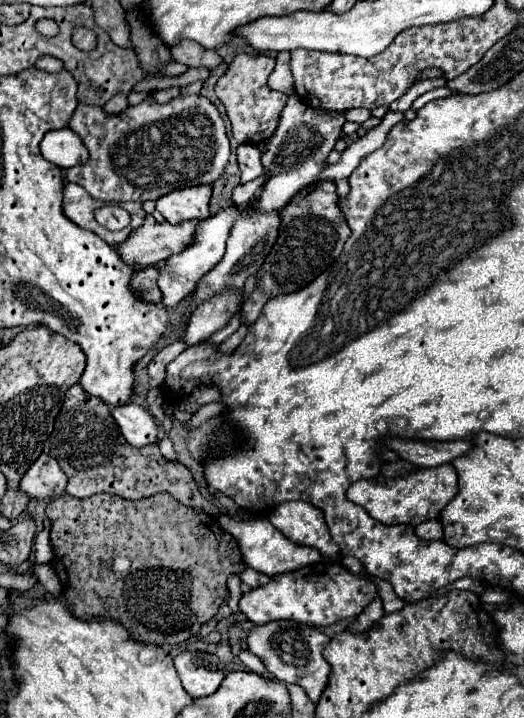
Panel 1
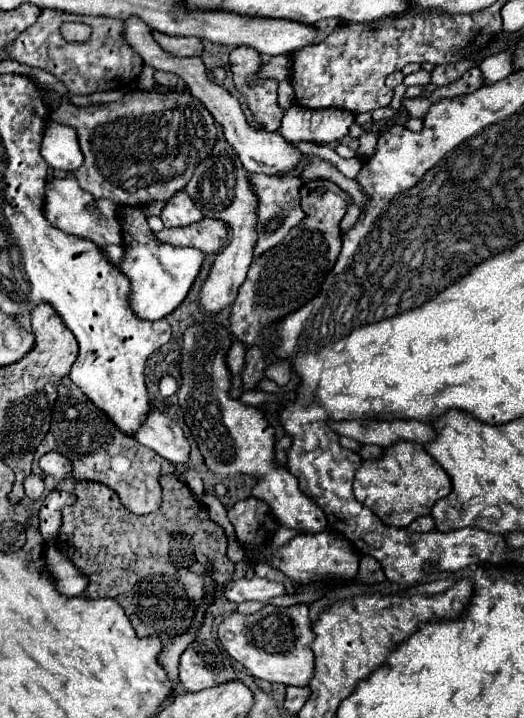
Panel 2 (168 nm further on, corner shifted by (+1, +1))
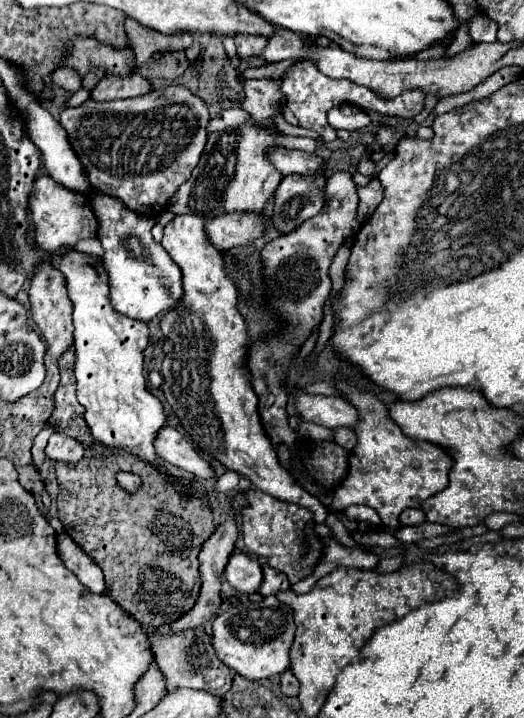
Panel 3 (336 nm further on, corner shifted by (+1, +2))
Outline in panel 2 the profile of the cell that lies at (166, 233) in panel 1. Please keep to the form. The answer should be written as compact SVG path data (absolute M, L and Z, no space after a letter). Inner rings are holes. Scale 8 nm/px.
M202 219L188 227L178 229L162 229L156 237L162 243L174 247L192 247L204 253L214 253L226 243L226 223L218 219Z

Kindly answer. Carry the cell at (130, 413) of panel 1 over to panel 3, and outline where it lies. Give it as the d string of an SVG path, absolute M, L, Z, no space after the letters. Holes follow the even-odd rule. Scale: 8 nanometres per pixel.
M162 426L156 434L154 446L156 446L156 454L160 458L164 458L166 462L170 462L182 470L188 470L190 474L194 474L198 478L214 476L214 470L210 468L210 464L198 456L194 446L190 442L186 442L184 436L176 428Z

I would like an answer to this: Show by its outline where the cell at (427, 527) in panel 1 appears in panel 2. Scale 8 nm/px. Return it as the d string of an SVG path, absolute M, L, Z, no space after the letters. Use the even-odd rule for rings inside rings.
M424 515L420 519L414 519L410 525L408 525L410 531L416 531L416 533L428 533L428 531L434 531L434 521L430 519L430 515Z

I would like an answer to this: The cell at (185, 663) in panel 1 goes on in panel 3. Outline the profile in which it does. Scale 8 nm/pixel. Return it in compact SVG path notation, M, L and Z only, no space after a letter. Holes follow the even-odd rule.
M204 628L186 630L180 634L148 630L148 636L150 636L150 646L154 652L154 658L166 676L168 692L172 692L176 688L194 688L194 690L206 690L216 696L224 696L230 690L234 672L228 670L228 666L224 666L224 662L220 662L220 658L214 652L214 646L210 642L210 636L204 632Z

